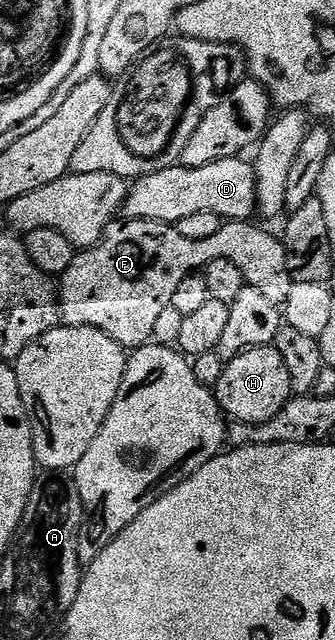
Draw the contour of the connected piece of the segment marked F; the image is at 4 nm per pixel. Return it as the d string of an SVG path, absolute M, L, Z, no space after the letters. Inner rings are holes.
M117 220L104 229L99 246L79 251L69 267L59 275L58 297L60 299L60 321L65 326L89 326L106 332L125 348L139 348L152 342L154 324L160 313L172 305L174 291L186 276L197 273L198 268L209 266L214 260L230 260L238 267L247 285L258 288L263 296L277 304L284 303L290 296L292 273L288 267L288 253L283 241L268 230L255 226L252 220L225 221L214 236L207 240L186 240L175 225L167 222L145 222L143 220Z

